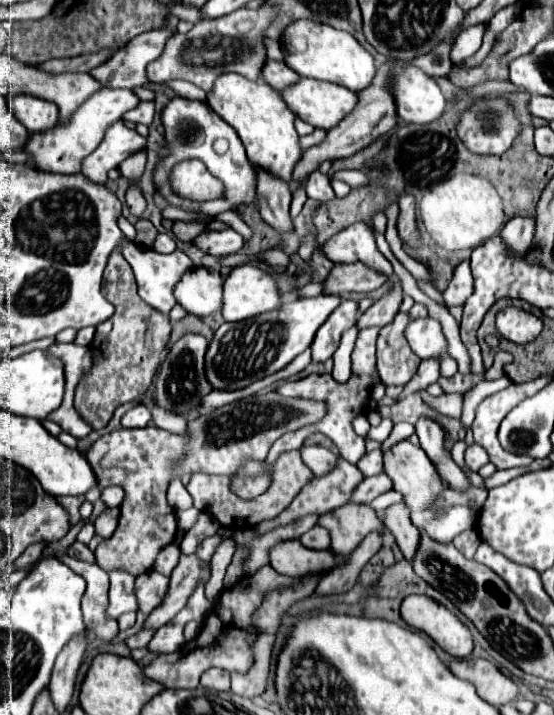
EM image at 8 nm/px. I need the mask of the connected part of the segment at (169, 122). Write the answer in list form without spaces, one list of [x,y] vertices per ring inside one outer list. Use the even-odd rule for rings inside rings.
[[[173,97],[165,105],[165,109],[161,111],[161,123],[165,127],[165,145],[169,149],[169,155],[163,157],[155,165],[151,179],[153,179],[155,189],[159,193],[163,193],[165,199],[173,201],[173,197],[175,197],[169,187],[171,167],[179,161],[185,161],[185,159],[201,159],[207,165],[207,169],[225,183],[225,199],[215,199],[209,203],[193,203],[189,199],[181,199],[177,203],[179,209],[197,211],[197,213],[215,217],[223,211],[229,211],[235,205],[255,201],[255,171],[245,155],[243,143],[241,143],[237,131],[231,125],[227,125],[221,117],[217,117],[217,113],[207,103],[191,101],[191,99],[183,99],[183,97]]]

